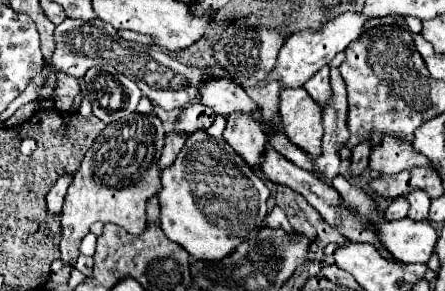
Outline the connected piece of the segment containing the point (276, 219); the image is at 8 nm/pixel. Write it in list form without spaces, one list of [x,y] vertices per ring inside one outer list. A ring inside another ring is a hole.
[[[277,205],[267,213],[265,223],[267,223],[267,227],[279,227],[279,229],[285,229],[287,233],[293,233],[293,227],[289,225],[289,221],[287,221],[285,213],[283,213]]]

